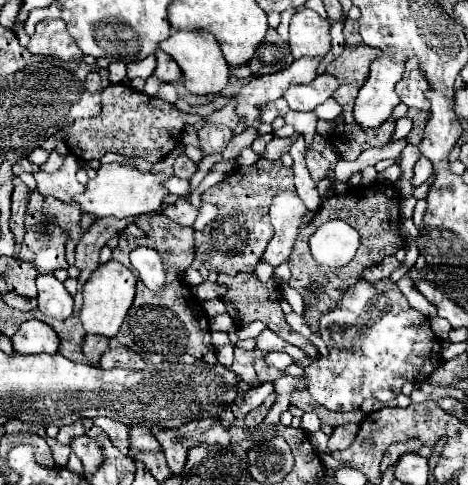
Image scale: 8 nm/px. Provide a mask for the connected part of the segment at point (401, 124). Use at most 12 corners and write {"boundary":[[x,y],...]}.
{"boundary":[[406,116],[396,122],[390,140],[406,138],[412,129],[412,120]]}

